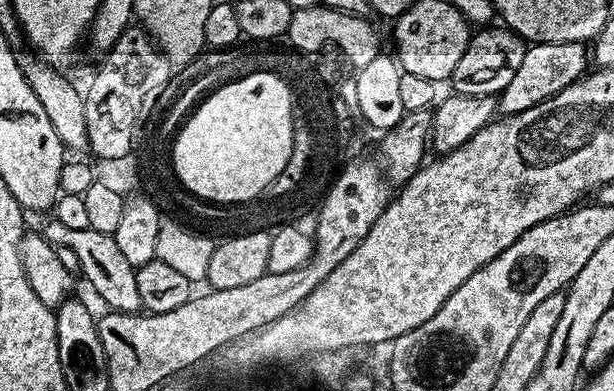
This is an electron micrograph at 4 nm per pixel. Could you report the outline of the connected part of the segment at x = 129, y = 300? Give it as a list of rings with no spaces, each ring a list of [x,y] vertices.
[[[50,220],[46,227],[41,227],[40,233],[49,240],[51,246],[72,248],[73,252],[76,252],[81,277],[93,283],[96,291],[104,296],[111,311],[132,314],[143,309],[140,288],[136,288],[135,267],[130,266],[128,260],[124,260],[124,252],[116,248],[113,234],[92,229],[67,228],[56,220]]]

